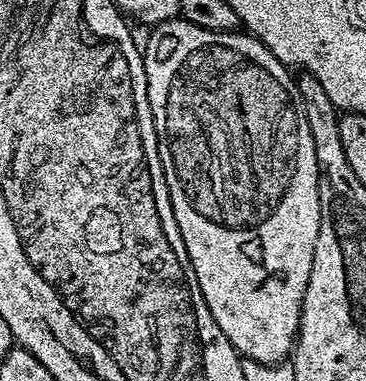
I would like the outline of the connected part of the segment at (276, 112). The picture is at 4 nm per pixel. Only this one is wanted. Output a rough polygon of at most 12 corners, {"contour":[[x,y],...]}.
{"contour":[[143,42],[175,224],[242,359],[293,353],[321,223],[297,79]]}

